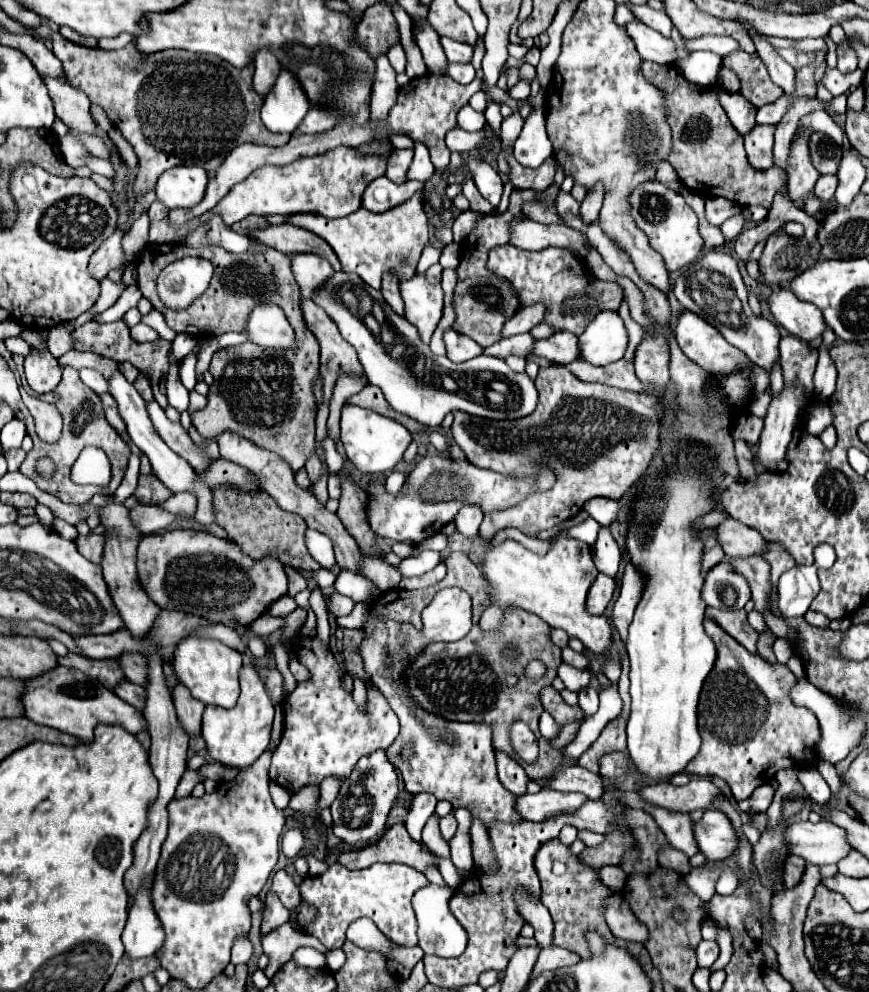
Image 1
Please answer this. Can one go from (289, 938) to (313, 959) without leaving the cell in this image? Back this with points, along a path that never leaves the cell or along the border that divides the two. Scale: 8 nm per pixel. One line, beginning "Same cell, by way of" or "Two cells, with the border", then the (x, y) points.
Two cells, with the border (292, 959), (293, 954), (297, 951), (297, 948), (303, 947), (314, 948), (315, 950), (322, 952), (322, 954), (325, 954)

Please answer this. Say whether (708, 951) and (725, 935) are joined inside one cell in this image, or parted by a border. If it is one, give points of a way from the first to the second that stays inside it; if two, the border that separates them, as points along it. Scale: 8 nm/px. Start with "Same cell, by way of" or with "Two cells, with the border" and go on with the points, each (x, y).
Two cells, with the border (711, 969), (711, 966), (717, 961), (717, 958), (719, 958), (720, 954), (720, 948), (716, 941)

